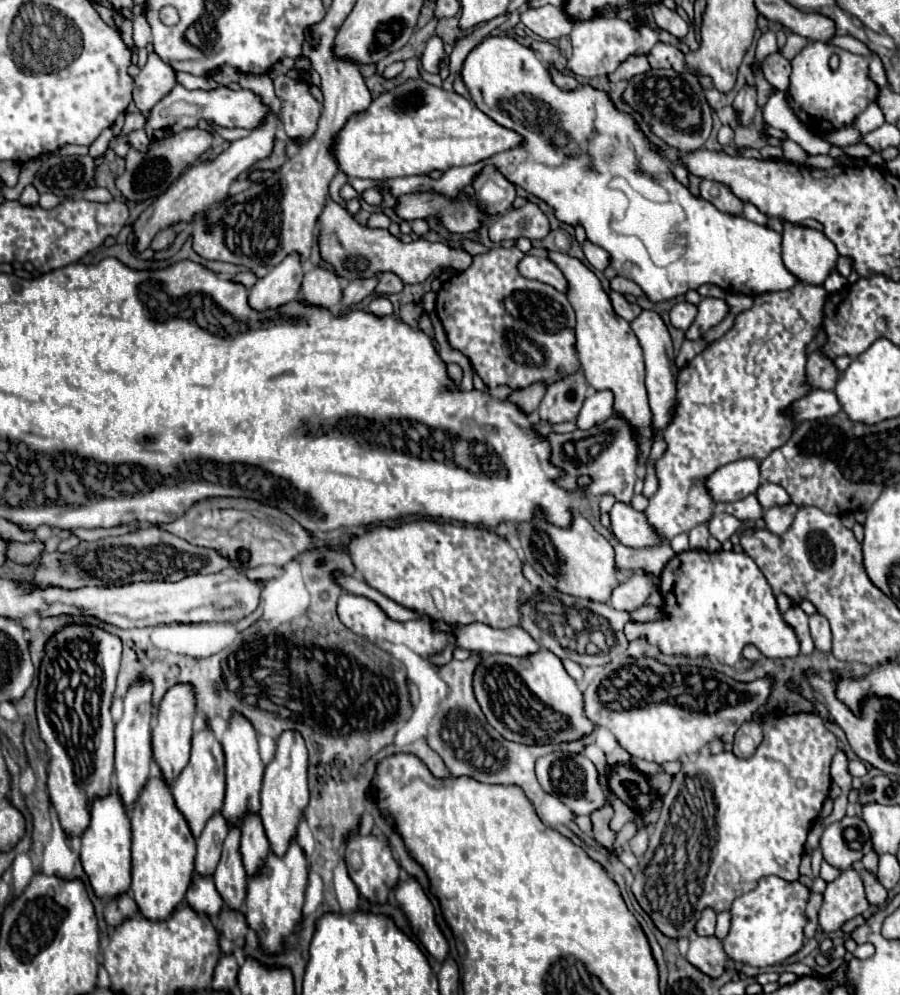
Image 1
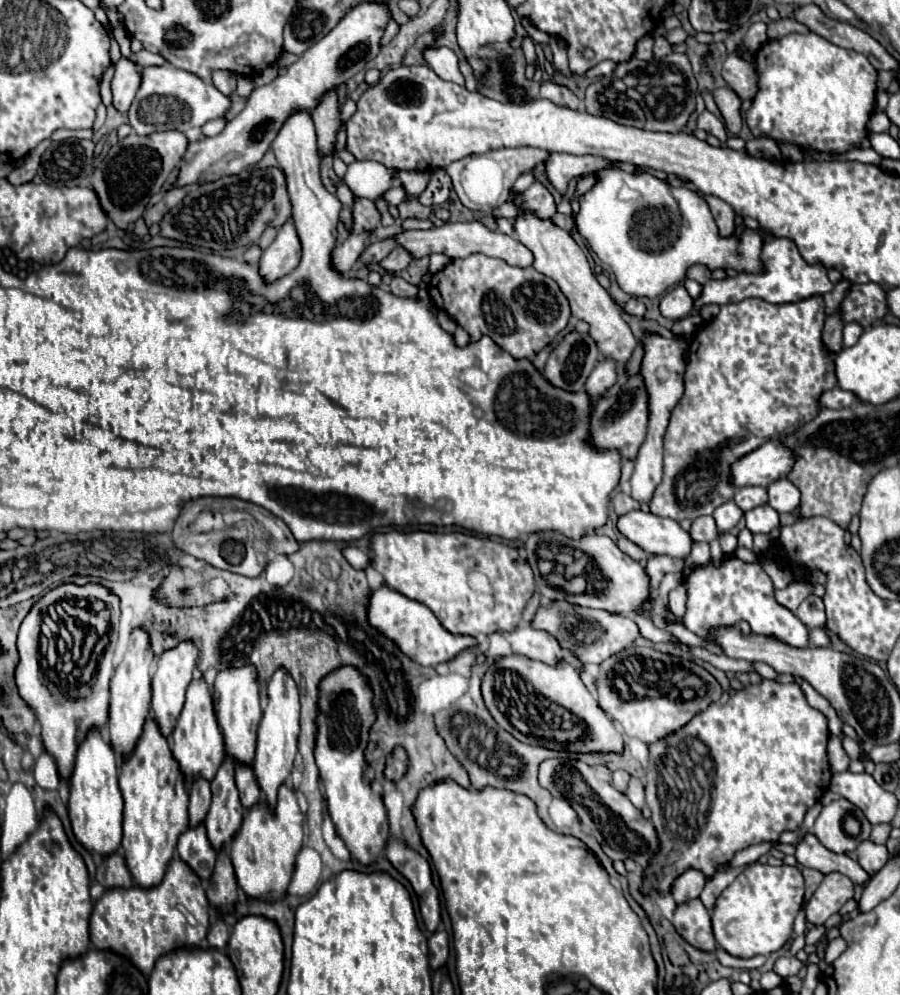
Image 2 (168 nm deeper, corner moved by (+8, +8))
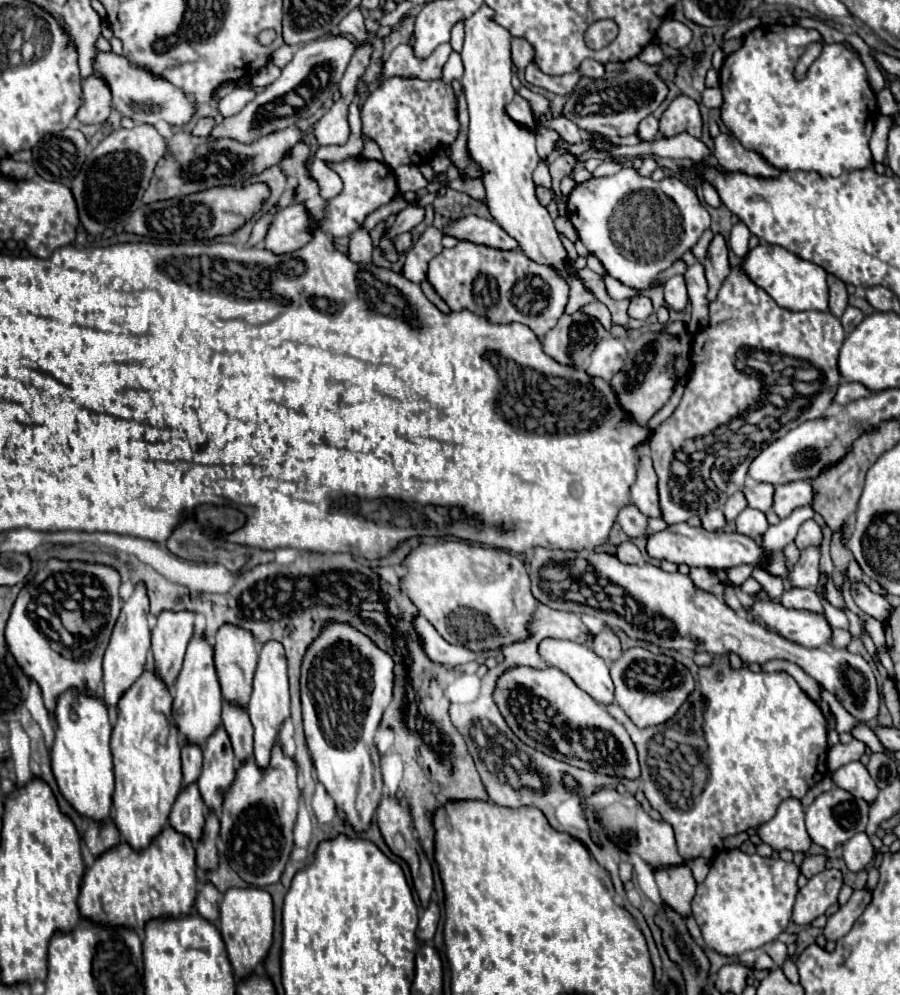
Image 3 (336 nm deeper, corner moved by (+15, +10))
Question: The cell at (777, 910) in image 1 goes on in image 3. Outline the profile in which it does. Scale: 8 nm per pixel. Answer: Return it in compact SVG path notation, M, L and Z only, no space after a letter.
M740 849L718 851L710 863L708 877L698 883L692 899L692 913L704 943L724 957L738 957L774 941L788 927L798 893L798 875L800 869L782 859L748 855Z

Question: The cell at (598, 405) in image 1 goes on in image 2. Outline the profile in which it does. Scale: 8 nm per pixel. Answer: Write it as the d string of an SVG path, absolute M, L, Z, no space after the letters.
M603 359L597 363L597 367L593 369L593 373L589 375L587 383L585 383L585 391L591 399L601 397L603 391L607 391L613 383L617 381L617 367L615 361L611 359Z

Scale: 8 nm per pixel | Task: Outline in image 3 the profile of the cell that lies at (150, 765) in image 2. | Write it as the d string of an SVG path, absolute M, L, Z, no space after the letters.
M144 671L134 685L124 691L118 701L118 721L112 731L110 749L114 757L116 773L116 791L112 795L114 821L122 833L122 839L136 849L148 847L148 843L162 831L168 821L172 803L182 787L182 769L180 769L180 731L172 719L172 695L168 685L154 673Z

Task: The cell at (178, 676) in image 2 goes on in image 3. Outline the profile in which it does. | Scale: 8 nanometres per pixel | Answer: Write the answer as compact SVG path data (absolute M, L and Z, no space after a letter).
M162 611L152 629L154 671L172 685L180 673L186 645L194 633L192 611Z

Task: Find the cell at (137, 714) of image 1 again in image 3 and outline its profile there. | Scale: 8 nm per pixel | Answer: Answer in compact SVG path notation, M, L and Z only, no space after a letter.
M140 581L134 585L134 593L124 601L120 617L114 625L110 645L104 655L104 701L110 707L116 707L120 701L120 695L142 675L146 667L146 657L150 649L150 621L148 621L150 605L148 605L148 593L146 583Z

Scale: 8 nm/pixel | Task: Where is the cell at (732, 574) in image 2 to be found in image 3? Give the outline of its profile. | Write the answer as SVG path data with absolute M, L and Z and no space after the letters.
M754 601L748 609L754 619L764 621L768 627L776 629L784 639L800 643L804 647L824 647L832 643L832 625L824 613L786 609L774 601Z

